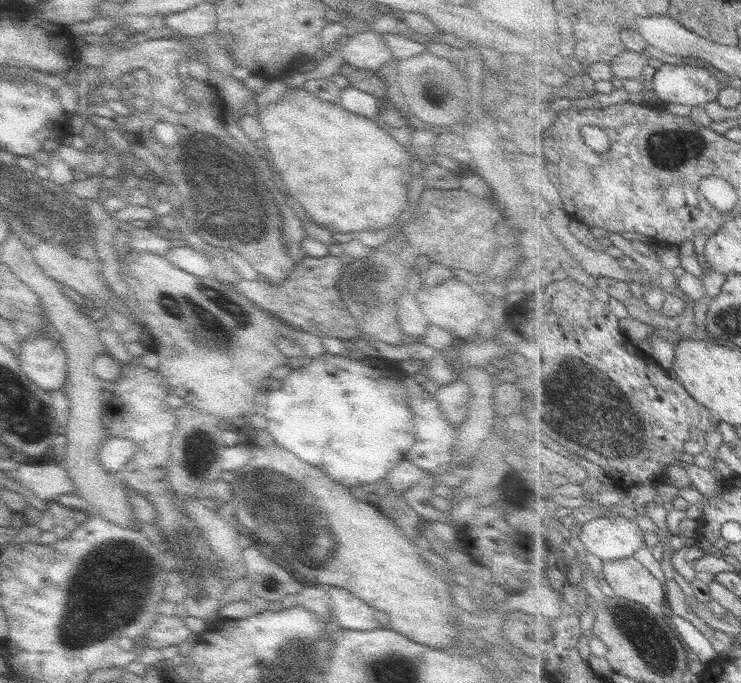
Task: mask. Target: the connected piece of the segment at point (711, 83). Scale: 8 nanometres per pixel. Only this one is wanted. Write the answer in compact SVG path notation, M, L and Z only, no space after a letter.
M687 63L664 64L656 69L653 81L659 99L692 108L714 102L724 89L710 70Z

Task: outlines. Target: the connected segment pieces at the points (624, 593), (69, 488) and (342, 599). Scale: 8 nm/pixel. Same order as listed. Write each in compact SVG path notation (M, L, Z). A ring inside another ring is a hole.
M636 557L604 562L604 575L609 586L614 590L615 595L628 598L630 601L636 600L636 602L638 602L638 598L648 600L648 602L642 602L642 604L646 604L646 606L650 606L650 604L654 604L654 602L658 602L658 604L665 602L666 605L668 603L667 585L664 584L660 578L656 578L656 576L642 564L642 560Z
M63 463L21 464L17 471L9 470L5 473L47 502L58 500L63 494L77 492L77 486Z
M331 586L329 587L329 595L331 596L331 611L335 626L362 632L381 628L374 616L376 608L368 606L364 600L360 600L352 592L348 592L346 588Z

